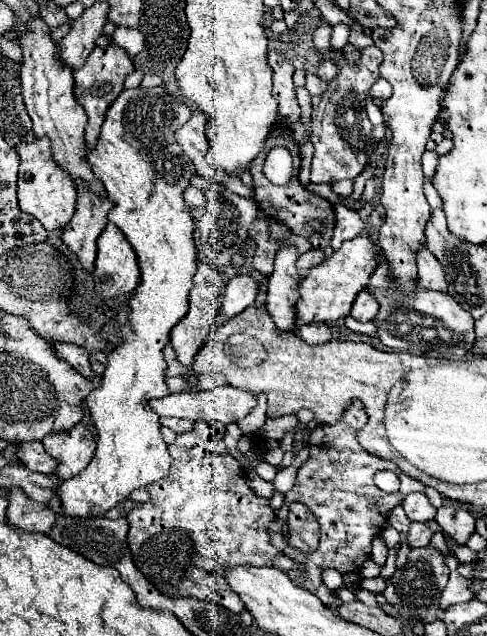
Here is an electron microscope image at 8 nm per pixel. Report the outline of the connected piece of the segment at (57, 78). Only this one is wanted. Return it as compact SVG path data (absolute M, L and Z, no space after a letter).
M37 17L29 23L29 31L19 35L19 43L23 49L23 63L21 63L21 97L27 107L27 113L33 121L33 133L37 137L49 137L53 159L61 169L65 169L73 179L83 177L89 181L91 189L95 193L107 195L101 181L95 177L95 173L89 169L89 163L85 161L85 141L83 131L87 125L87 115L83 107L73 97L73 71L59 63L55 59L57 55L57 43L49 37L47 23Z

